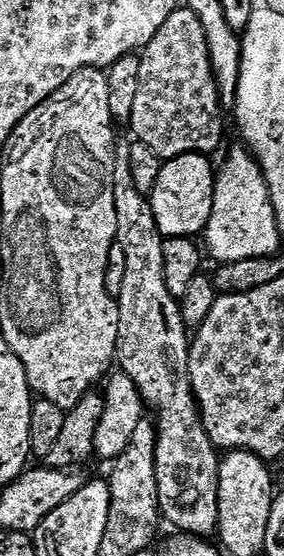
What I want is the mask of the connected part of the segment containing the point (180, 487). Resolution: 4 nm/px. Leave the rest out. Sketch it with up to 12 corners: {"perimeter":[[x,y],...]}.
{"perimeter":[[115,144],[115,360],[156,409],[161,516],[208,537],[220,457],[189,380],[164,236]]}

